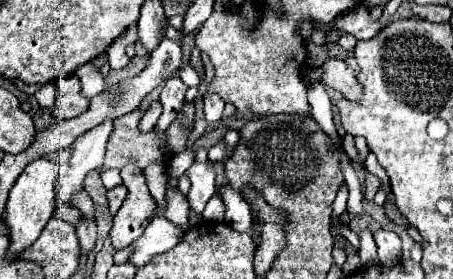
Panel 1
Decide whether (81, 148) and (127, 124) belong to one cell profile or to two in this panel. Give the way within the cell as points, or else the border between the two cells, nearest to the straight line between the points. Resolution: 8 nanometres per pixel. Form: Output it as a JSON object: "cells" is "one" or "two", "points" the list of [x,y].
{"cells":"two","points":[[99,169],[104,164],[105,161],[107,144],[112,129],[114,128],[114,120]]}

